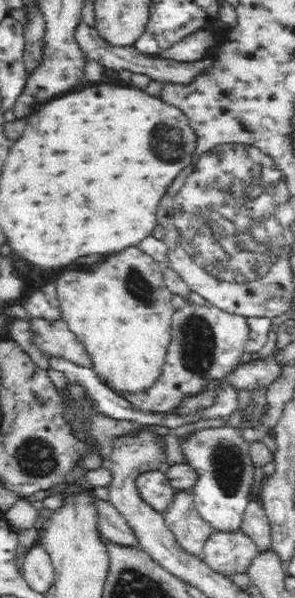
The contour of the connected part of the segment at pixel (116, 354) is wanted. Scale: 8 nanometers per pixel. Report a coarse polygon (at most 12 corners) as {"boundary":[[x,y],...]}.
{"boundary":[[127,246],[55,279],[62,321],[115,393],[164,367],[163,266]]}

